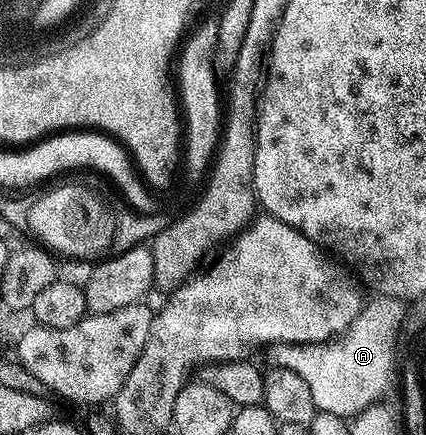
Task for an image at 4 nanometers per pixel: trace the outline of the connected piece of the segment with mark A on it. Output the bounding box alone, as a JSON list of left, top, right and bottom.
[275,300,400,419]

